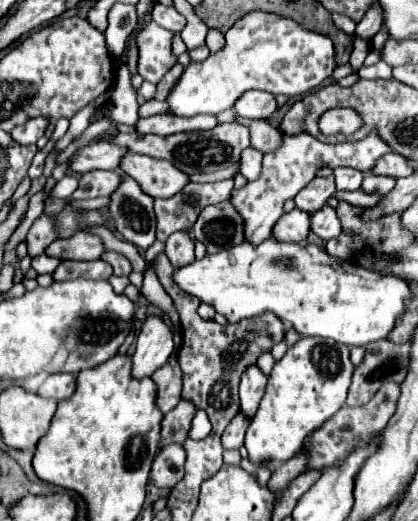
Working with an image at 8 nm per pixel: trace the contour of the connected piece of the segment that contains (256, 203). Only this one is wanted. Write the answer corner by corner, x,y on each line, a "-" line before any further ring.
369,133
363,141
355,143
339,143
339,145
327,145
311,135
297,135
297,137
283,137
283,145
273,151
263,155
263,171
261,177
253,183
247,183
243,189
233,191
231,203
237,205
237,211
241,211
241,217
245,219
245,239
249,243
261,243
271,237
271,229
277,223
277,219
283,215
283,203
291,197
295,197
313,177
321,167
353,167
359,171
371,171
373,163
381,157
387,155
391,147
387,143
381,143
377,135

